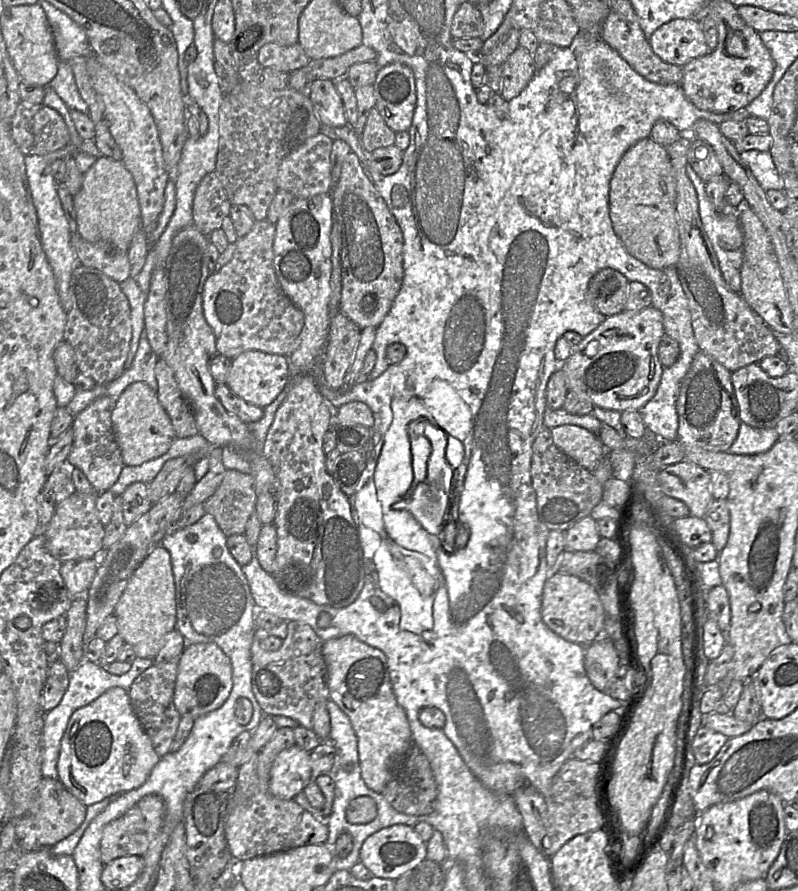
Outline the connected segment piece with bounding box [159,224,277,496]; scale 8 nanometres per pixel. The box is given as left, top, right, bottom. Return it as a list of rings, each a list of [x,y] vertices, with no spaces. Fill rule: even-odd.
[[[193,224],[180,230],[173,238],[165,262],[165,311],[167,345],[159,357],[173,370],[177,384],[188,401],[196,420],[199,433],[211,447],[233,447],[248,459],[258,493],[271,492],[275,496],[277,478],[275,471],[256,448],[248,424],[231,415],[215,395],[216,382],[209,369],[210,360],[218,353],[216,338],[203,313],[203,289],[209,276],[206,262],[208,237]]]

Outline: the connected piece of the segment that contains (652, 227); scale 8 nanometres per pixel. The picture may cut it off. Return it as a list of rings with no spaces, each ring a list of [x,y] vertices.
[[[651,137],[631,146],[618,162],[609,185],[609,216],[627,251],[654,269],[676,266],[680,254],[676,179],[666,148]]]

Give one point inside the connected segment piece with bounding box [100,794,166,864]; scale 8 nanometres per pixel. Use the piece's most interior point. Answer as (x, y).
(130, 834)

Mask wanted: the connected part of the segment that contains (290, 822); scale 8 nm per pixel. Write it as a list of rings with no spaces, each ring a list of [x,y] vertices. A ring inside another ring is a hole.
[[[278,728],[257,754],[257,792],[248,802],[235,805],[225,822],[225,837],[234,861],[242,862],[254,857],[312,844],[324,844],[328,838],[328,825],[300,806],[293,799],[273,796],[269,791],[270,770],[276,756],[284,749],[296,745],[293,729]]]

